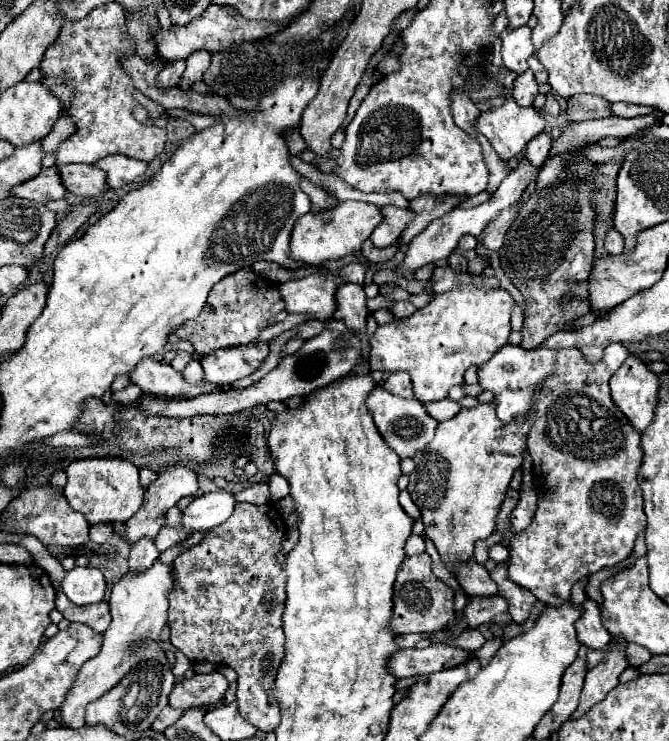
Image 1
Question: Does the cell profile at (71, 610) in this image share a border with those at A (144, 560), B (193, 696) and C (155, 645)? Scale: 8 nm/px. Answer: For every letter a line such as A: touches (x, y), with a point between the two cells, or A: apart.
A: apart
B: apart
C: touches (110, 617)

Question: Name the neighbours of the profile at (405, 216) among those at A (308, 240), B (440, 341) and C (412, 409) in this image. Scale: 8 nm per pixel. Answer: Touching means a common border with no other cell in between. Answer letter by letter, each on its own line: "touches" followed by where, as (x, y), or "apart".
A: touches (377, 225)
B: apart
C: apart

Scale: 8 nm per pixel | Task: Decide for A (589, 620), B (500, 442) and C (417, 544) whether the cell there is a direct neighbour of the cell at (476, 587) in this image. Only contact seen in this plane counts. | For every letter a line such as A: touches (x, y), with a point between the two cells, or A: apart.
A: apart
B: touches (462, 564)
C: apart

